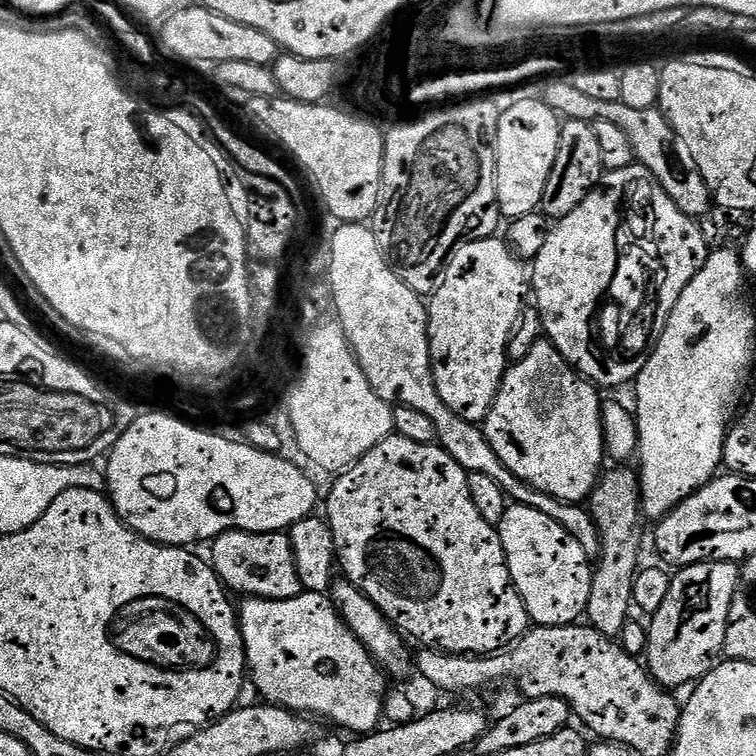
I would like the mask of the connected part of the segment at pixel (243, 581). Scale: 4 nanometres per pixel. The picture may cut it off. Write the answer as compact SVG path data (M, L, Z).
M223 532L211 541L210 563L225 589L258 600L289 600L302 592L294 550L284 532Z

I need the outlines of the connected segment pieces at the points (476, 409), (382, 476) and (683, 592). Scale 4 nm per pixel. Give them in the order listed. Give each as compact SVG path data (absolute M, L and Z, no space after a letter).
M489 238L487 240L479 240L478 242L466 242L462 247L457 248L452 253L445 269L446 282L442 282L442 286L438 286L438 290L432 293L427 301L428 306L428 345L430 346L430 362L432 363L432 377L436 383L438 394L442 398L442 402L446 402L446 406L450 406L450 410L454 410L454 414L458 414L458 418L462 418L471 424L483 425L484 419L488 417L490 406L494 402L494 398L500 389L500 383L504 381L504 373L510 367L510 359L508 360L508 343L512 340L512 331L516 328L516 323L520 320L520 315L524 312L524 299L530 296L530 272L526 267L525 261L521 260L511 247L503 239Z
M390 435L382 442L378 442L374 450L367 452L351 468L345 468L333 480L336 481L333 482L332 489L328 492L326 519L334 534L334 546L339 567L346 579L355 588L365 592L370 600L380 608L384 616L400 629L401 633L407 634L413 641L414 639L421 640L424 646L432 650L457 656L486 656L507 649L529 631L530 617L512 581L497 525L486 522L486 518L478 514L478 506L474 506L474 498L470 498L468 473L461 464L454 462L454 458L450 458L448 451L440 447L439 443L410 442L410 438Z
M711 560L701 564L691 564L688 568L679 569L672 576L670 594L666 594L666 602L662 602L662 610L651 613L652 624L648 629L648 650L646 667L652 674L652 679L662 688L677 690L683 684L695 685L717 663L718 657L724 651L726 630L730 618L730 606L740 585L741 569L731 560Z

